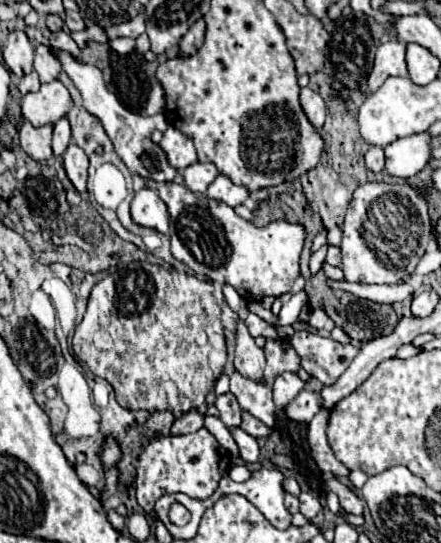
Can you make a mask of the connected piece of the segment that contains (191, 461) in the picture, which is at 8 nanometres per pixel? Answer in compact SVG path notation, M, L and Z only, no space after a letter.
M200 429L196 433L188 435L178 435L178 437L158 437L150 441L142 455L138 457L136 465L136 499L138 505L148 513L154 515L154 503L164 495L164 493L176 493L184 491L190 497L196 499L206 499L212 495L218 487L218 481L222 477L220 469L220 445L218 441L210 435L208 429Z

